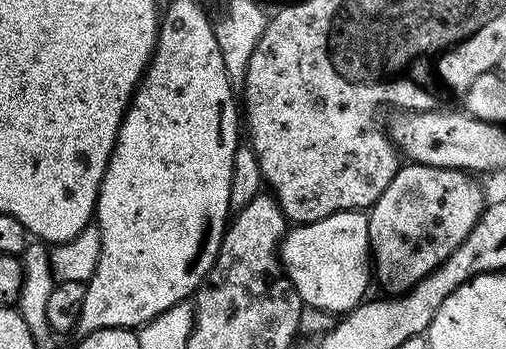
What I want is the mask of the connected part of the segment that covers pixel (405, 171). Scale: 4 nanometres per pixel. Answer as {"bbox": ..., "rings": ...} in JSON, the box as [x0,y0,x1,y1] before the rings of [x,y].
{"bbox":[367,162,485,296],"rings":[[[412,162],[400,165],[399,171],[389,180],[389,188],[381,192],[381,196],[367,214],[369,228],[369,244],[373,259],[373,278],[379,282],[380,291],[391,296],[407,293],[425,276],[436,270],[473,232],[477,220],[483,215],[485,201],[483,190],[479,187],[480,180],[474,173],[466,170],[452,170],[449,167],[429,167],[425,164]]]}

